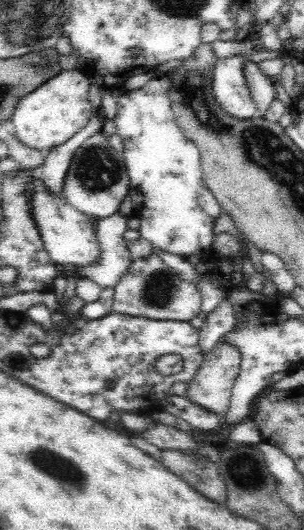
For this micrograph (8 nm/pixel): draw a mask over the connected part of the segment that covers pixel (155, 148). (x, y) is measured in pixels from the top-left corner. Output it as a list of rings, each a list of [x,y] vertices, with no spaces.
[[[172,71],[167,72],[167,74],[162,75],[160,78],[151,78],[145,85],[139,87],[139,89],[128,90],[117,100],[117,114],[114,122],[117,128],[117,134],[121,137],[121,141],[124,145],[123,155],[125,158],[126,171],[130,179],[128,193],[132,197],[134,207],[132,213],[133,216],[137,217],[140,221],[139,231],[141,236],[151,242],[155,251],[161,250],[165,251],[165,253],[173,253],[173,255],[181,255],[184,257],[191,255],[192,253],[199,254],[202,258],[210,257],[211,255],[215,255],[211,245],[215,236],[211,232],[211,229],[214,227],[214,223],[212,222],[213,218],[209,217],[197,204],[197,195],[205,186],[200,178],[201,175],[203,175],[203,171],[201,163],[199,163],[199,150],[195,147],[195,144],[184,136],[184,133],[176,124],[175,114],[173,113],[169,98],[167,97],[168,85],[170,84],[170,81],[168,81],[168,75],[171,72]]]

